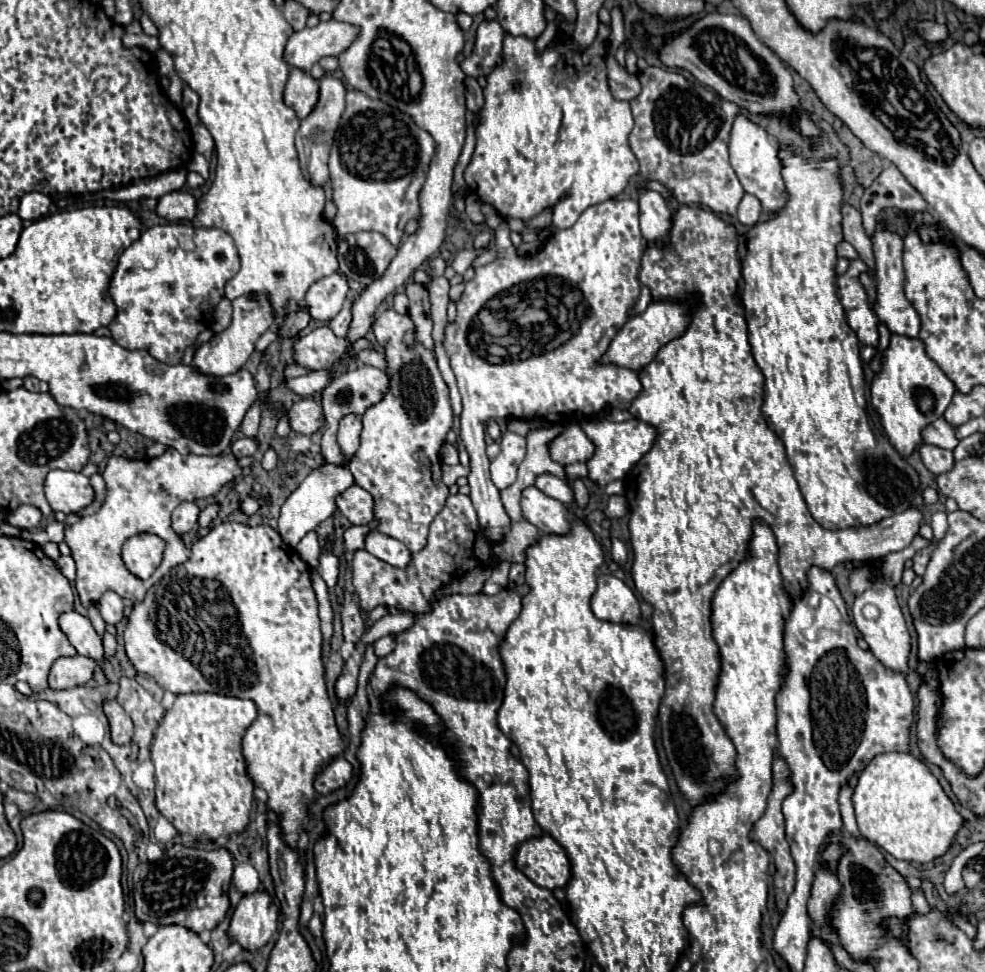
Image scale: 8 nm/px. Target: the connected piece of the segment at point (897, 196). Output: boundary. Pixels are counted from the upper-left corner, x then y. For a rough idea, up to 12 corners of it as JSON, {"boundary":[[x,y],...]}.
{"boundary":[[894,165],[864,189],[860,211],[868,235],[886,207],[924,211],[924,197]]}

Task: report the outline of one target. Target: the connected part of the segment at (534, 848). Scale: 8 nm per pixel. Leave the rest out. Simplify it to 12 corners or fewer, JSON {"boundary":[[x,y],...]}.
{"boundary":[[546,833],[520,843],[514,863],[532,883],[566,887],[570,861]]}

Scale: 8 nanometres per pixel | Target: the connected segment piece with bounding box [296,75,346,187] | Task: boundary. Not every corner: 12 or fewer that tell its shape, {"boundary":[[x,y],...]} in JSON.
{"boundary":[[322,77],[318,103],[300,121],[296,151],[314,187],[346,107],[340,79]]}

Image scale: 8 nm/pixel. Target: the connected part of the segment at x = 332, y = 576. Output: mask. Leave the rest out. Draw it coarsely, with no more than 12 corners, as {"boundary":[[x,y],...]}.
{"boundary":[[332,549],[320,555],[316,571],[328,587],[338,579],[338,557]]}

